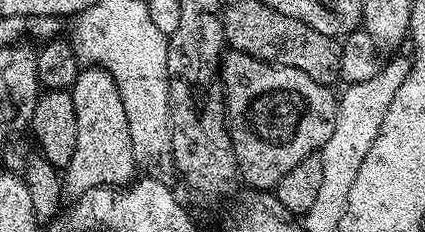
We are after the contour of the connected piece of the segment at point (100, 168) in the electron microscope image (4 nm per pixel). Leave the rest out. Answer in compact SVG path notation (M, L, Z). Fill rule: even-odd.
M83 67L69 94L76 106L76 150L64 169L65 195L77 198L93 188L129 185L135 179L136 165L127 115L112 74L102 68Z

